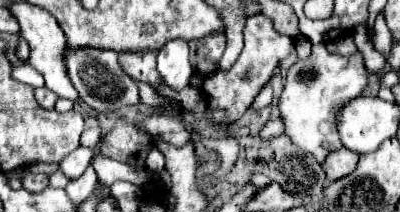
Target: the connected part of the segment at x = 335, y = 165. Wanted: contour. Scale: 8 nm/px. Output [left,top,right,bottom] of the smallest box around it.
[323,147,359,181]

